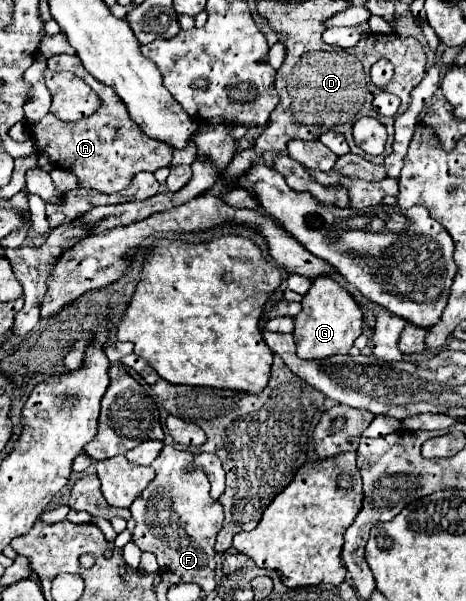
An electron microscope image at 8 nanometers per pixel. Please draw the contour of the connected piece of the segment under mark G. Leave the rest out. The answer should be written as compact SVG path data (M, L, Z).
M331 276L313 278L309 292L301 300L301 312L293 318L297 356L303 360L319 360L331 354L347 354L355 338L363 332L363 312L353 294Z

